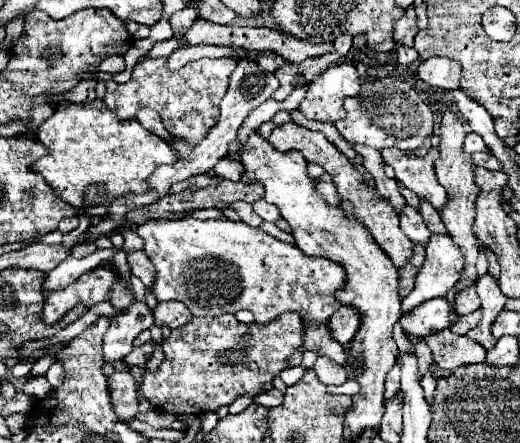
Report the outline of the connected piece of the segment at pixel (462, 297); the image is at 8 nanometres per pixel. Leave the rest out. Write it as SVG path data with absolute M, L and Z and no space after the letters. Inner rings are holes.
M471 284L467 290L459 290L459 294L455 296L455 312L461 316L477 308L479 308L479 296L475 292L475 284Z

